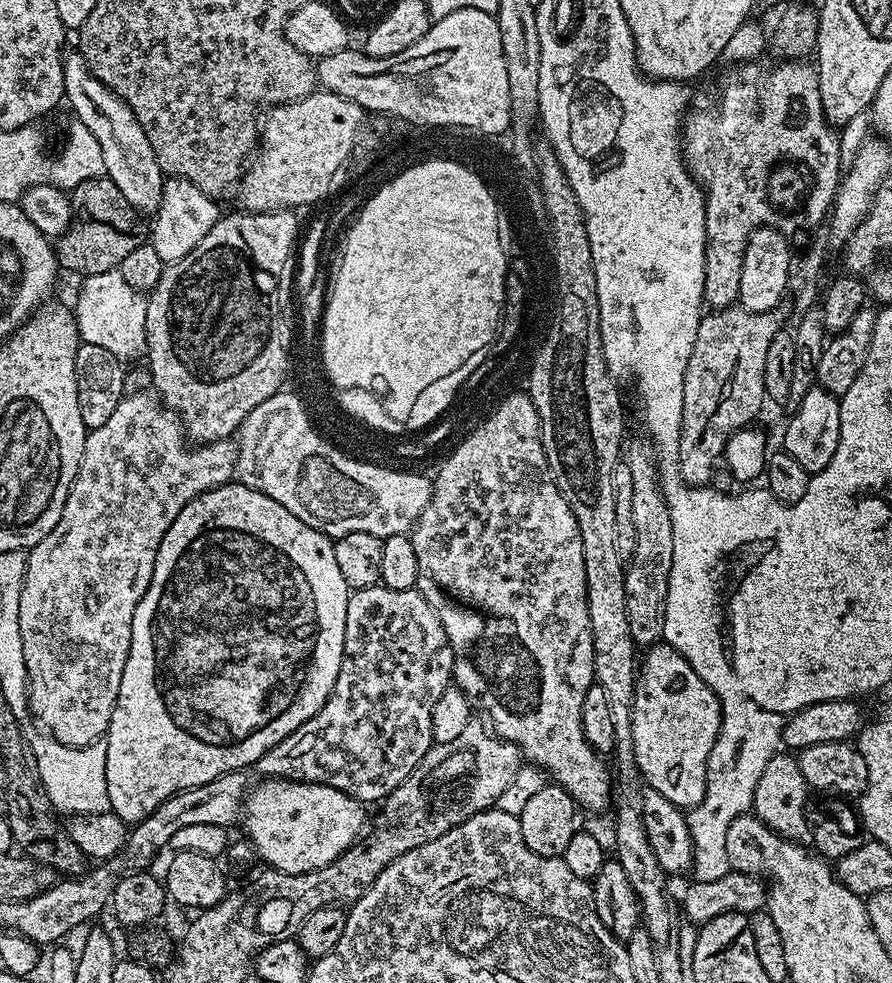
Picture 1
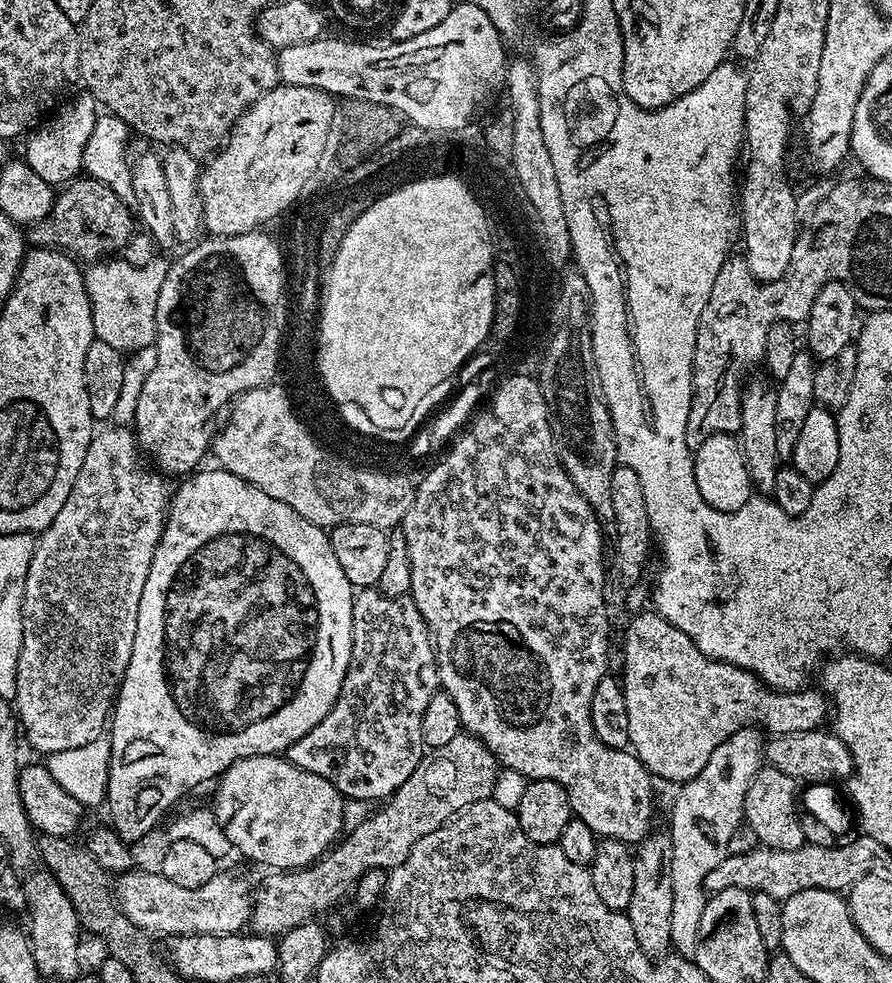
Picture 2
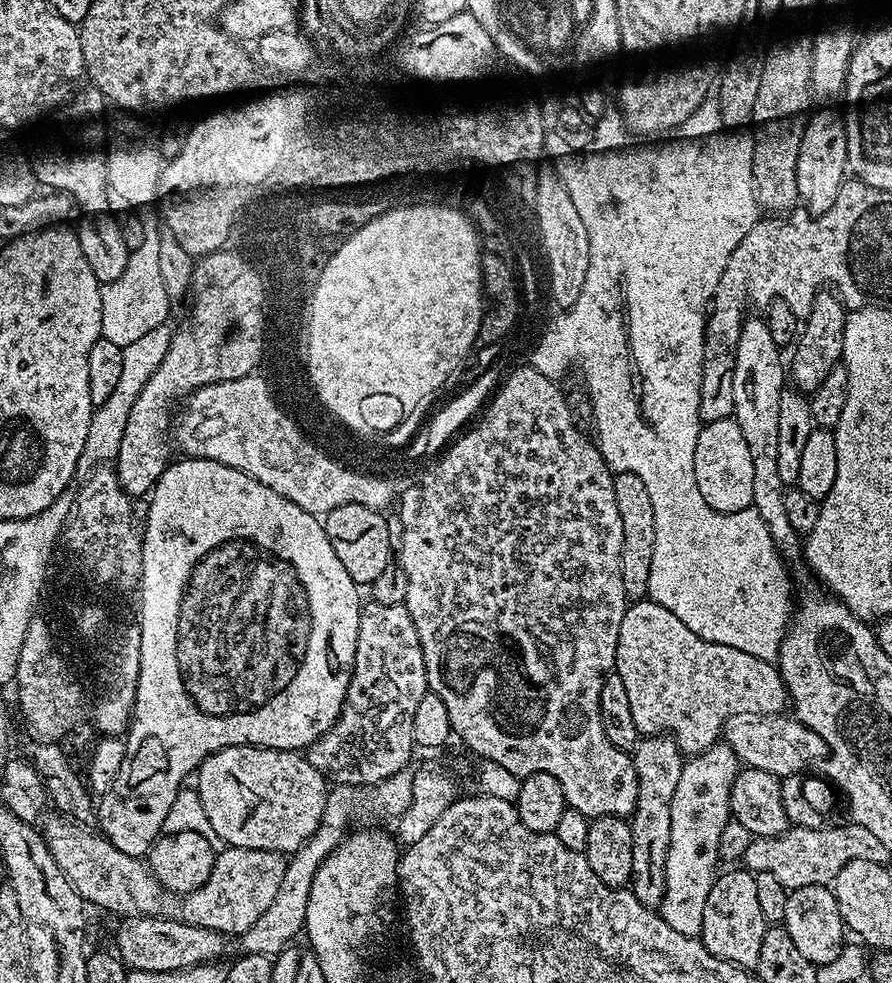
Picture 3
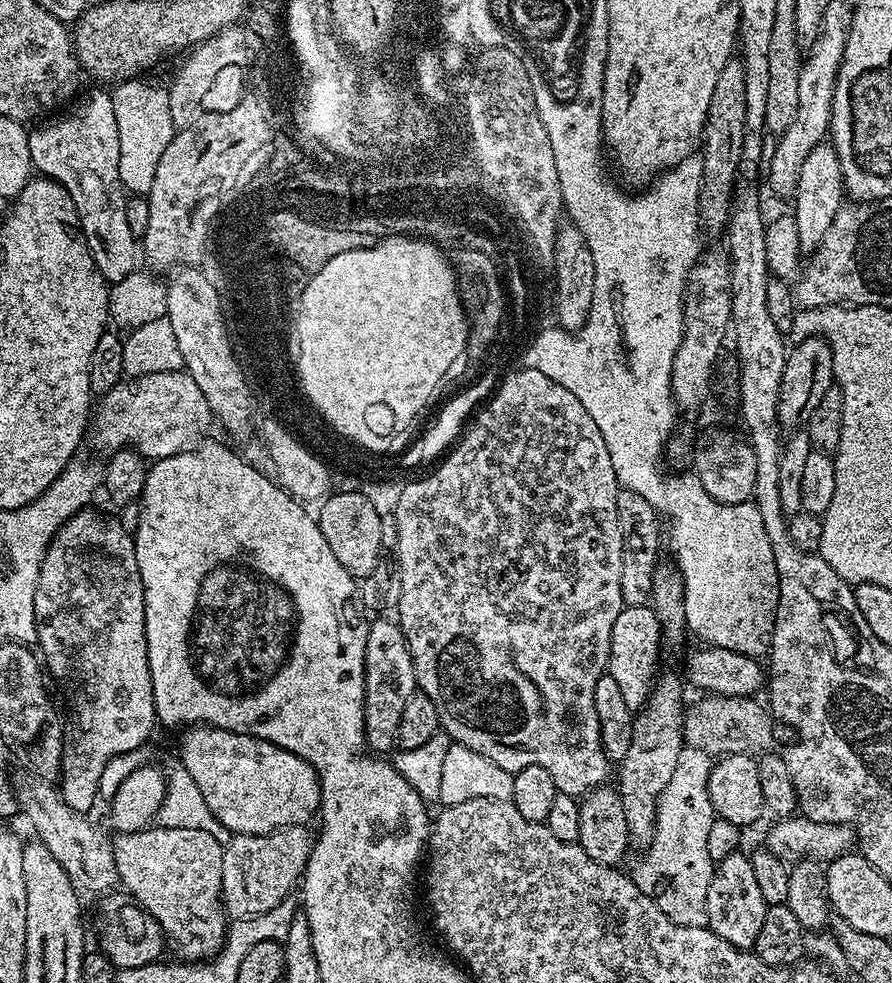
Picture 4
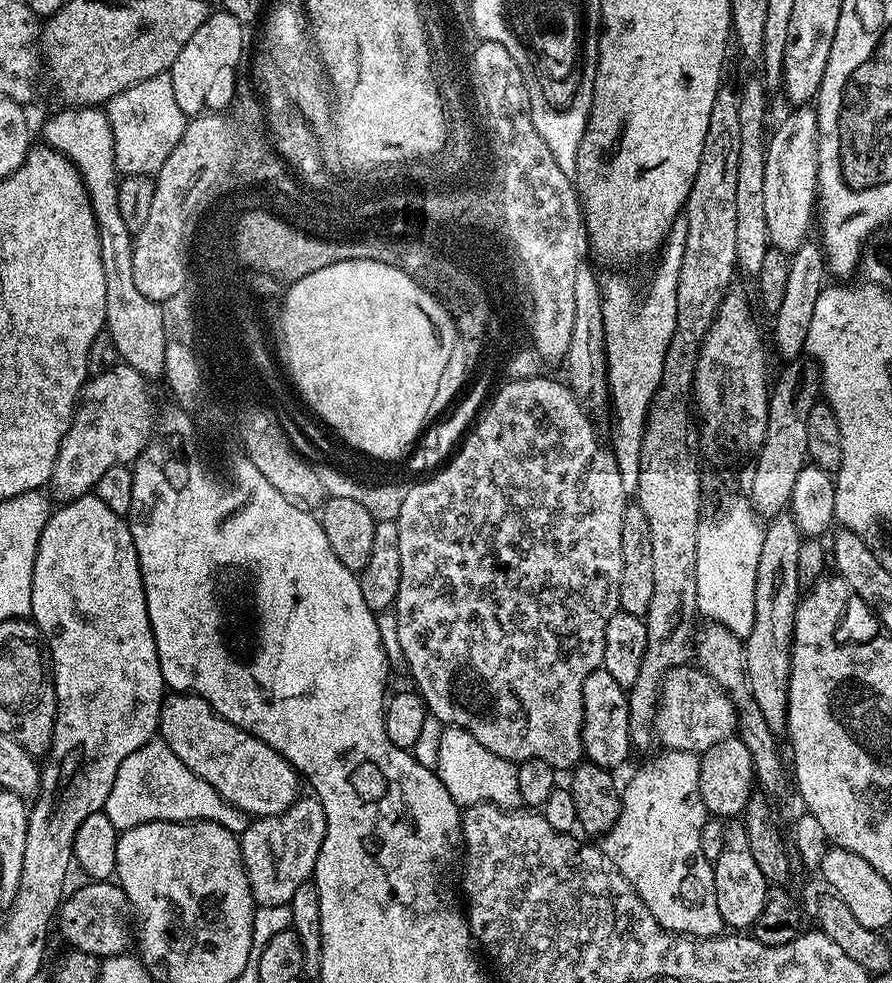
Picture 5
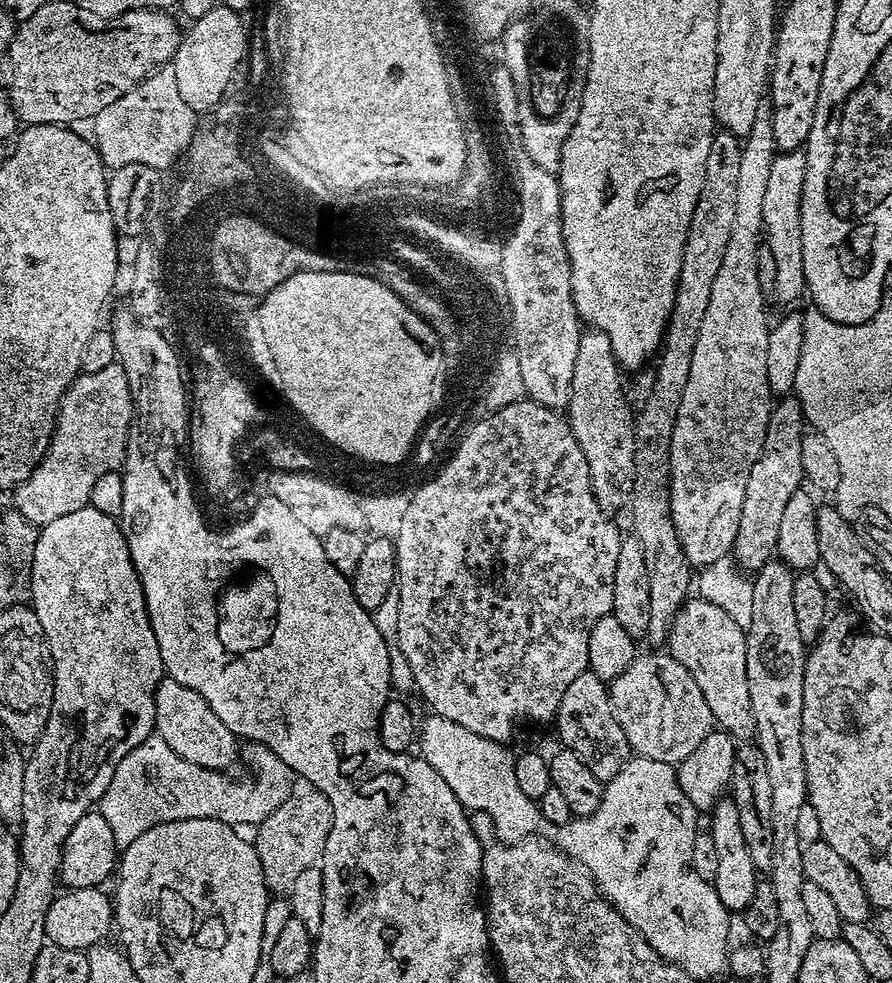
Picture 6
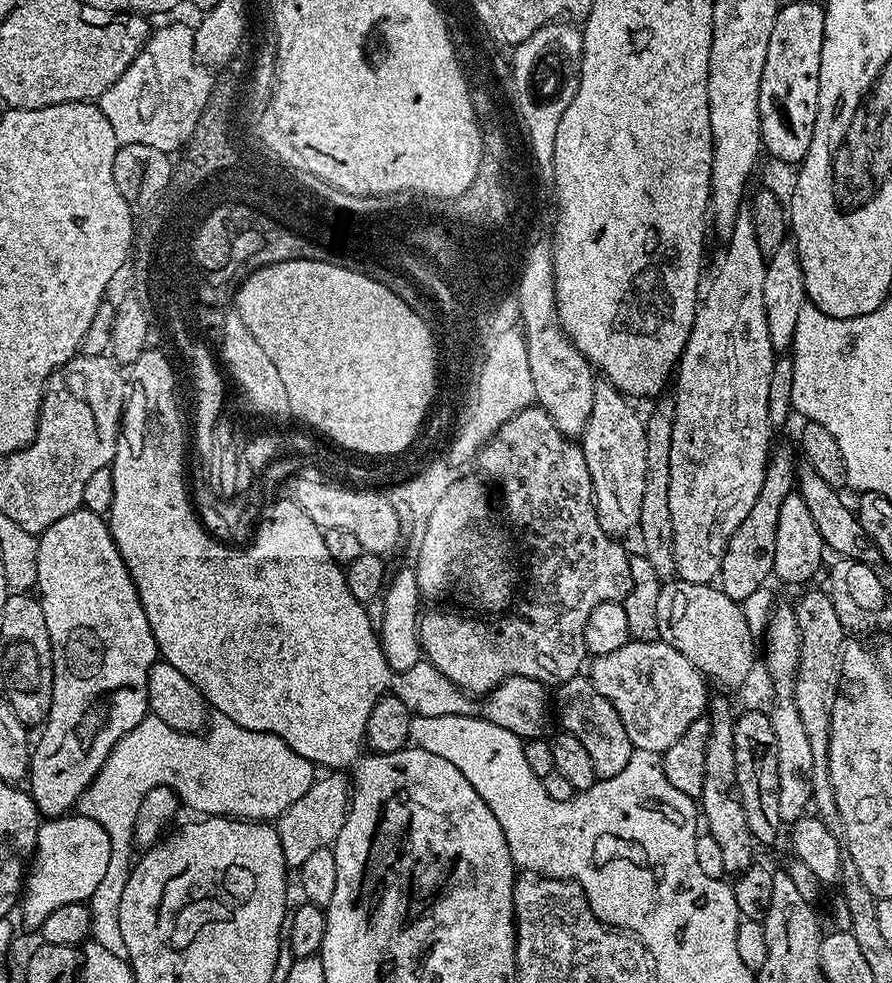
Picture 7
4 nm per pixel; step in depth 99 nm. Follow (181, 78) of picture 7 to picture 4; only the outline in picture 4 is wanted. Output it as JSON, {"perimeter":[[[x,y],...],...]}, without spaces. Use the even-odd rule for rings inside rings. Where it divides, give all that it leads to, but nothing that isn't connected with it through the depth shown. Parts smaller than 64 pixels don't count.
{"perimeter":[[[144,78],[117,83],[111,89],[114,118],[118,121],[118,174],[125,186],[141,184],[145,189],[154,186],[154,174],[166,146],[170,146],[177,129],[170,116],[168,88],[155,88]]]}

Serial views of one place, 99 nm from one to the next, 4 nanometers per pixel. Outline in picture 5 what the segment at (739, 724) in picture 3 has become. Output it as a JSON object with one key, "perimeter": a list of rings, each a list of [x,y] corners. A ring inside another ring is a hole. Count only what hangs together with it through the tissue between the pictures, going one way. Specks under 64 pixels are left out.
{"perimeter":[[[685,666],[665,674],[654,725],[655,735],[659,743],[660,740],[664,743],[665,749],[699,754],[733,735],[737,728],[738,713],[732,699],[708,677],[707,672],[696,666]]]}

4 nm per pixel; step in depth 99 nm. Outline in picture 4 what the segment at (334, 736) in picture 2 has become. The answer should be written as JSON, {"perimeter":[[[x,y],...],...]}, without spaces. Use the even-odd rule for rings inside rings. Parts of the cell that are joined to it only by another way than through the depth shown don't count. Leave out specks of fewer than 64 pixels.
{"perimeter":[[[392,618],[373,619],[368,625],[364,663],[364,736],[373,753],[388,754],[391,748],[397,747],[396,735],[398,722],[402,722],[402,710],[410,694],[417,691],[414,662],[399,623]]]}

